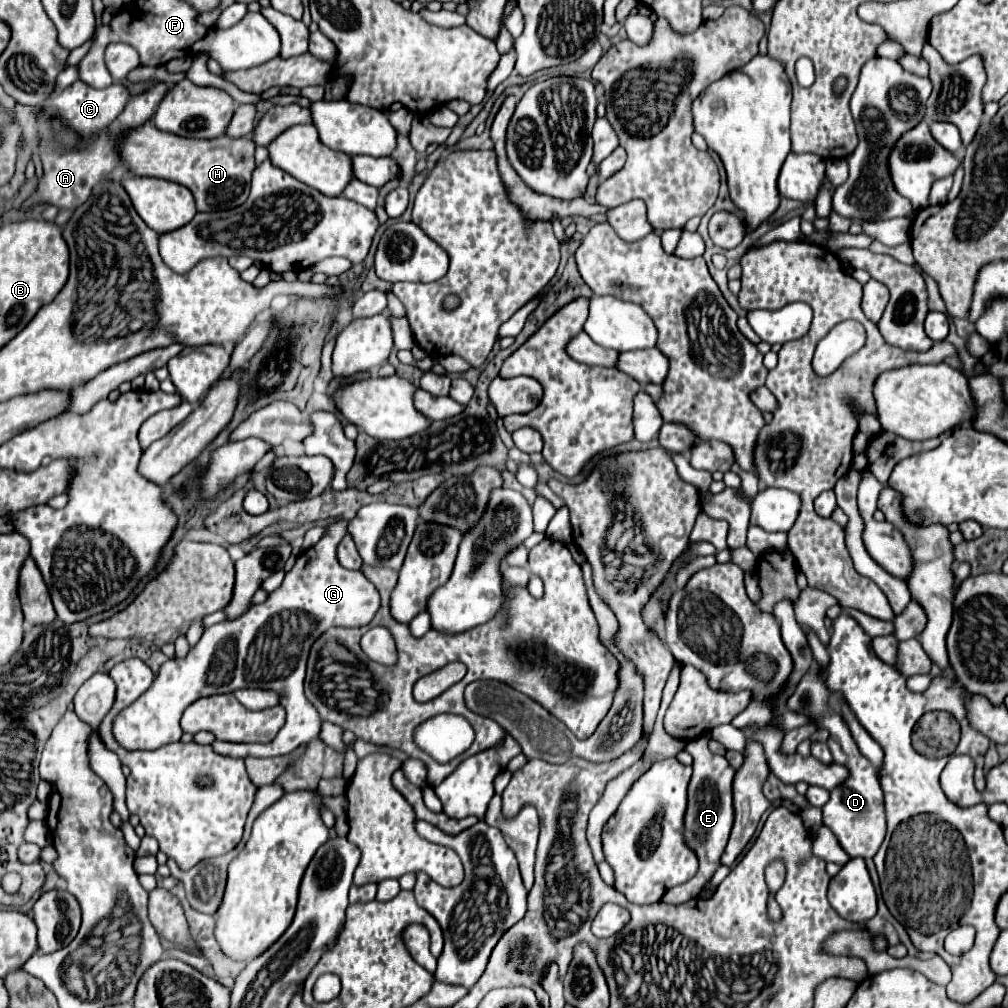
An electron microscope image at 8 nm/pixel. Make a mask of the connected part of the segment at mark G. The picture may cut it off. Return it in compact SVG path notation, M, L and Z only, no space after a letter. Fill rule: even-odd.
M337 519L325 527L325 535L303 551L293 569L285 575L279 589L269 593L265 603L253 605L235 621L223 621L203 631L199 643L185 659L169 659L157 673L151 689L133 705L123 709L115 723L113 735L125 749L157 749L179 741L181 713L199 697L233 693L237 689L273 689L281 693L279 705L287 711L287 721L277 737L267 745L237 745L215 741L211 747L221 755L233 757L275 757L291 753L295 747L319 737L321 721L315 707L303 695L307 655L317 637L329 627L363 627L375 617L381 597L377 587L361 573L345 569L337 559L337 545L347 533L349 519Z

